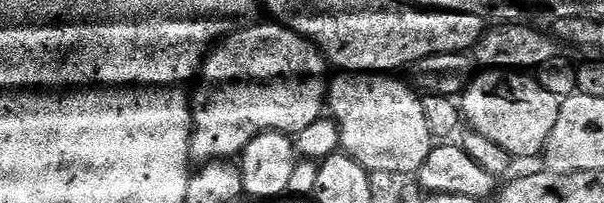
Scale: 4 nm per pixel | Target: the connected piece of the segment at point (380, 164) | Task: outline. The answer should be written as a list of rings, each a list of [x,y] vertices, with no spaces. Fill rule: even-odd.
[[[342,72],[337,76],[339,78],[335,82],[333,79],[328,86],[328,110],[338,124],[341,149],[371,172],[383,170],[409,174],[418,171],[420,164],[428,160],[428,152],[436,145],[428,116],[424,114],[422,98],[409,85],[406,87],[404,83],[397,82],[394,76],[383,76],[378,72]]]

